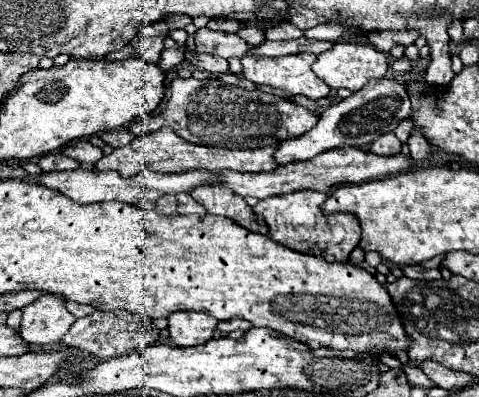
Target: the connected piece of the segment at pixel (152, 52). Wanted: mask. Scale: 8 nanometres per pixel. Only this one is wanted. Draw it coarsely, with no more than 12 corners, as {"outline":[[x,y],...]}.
{"outline":[[146,37],[136,47],[136,57],[156,63],[162,37]]}

